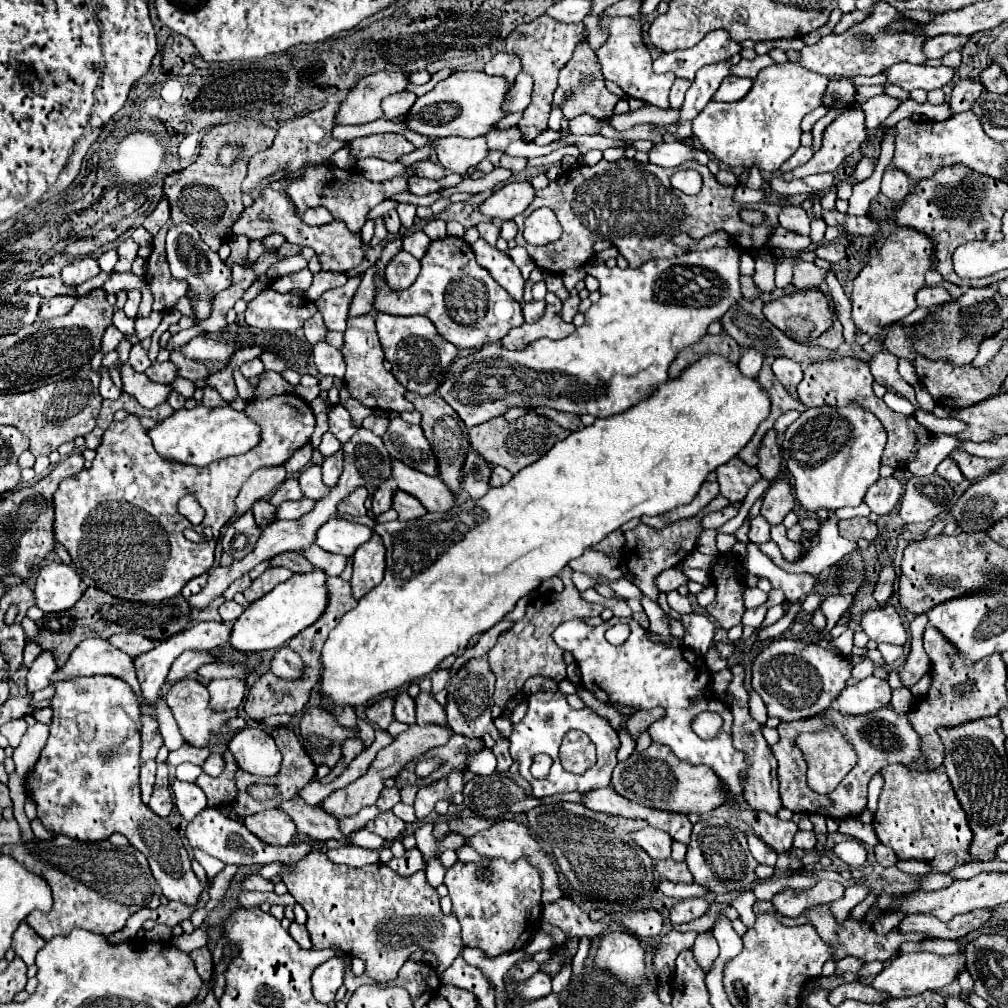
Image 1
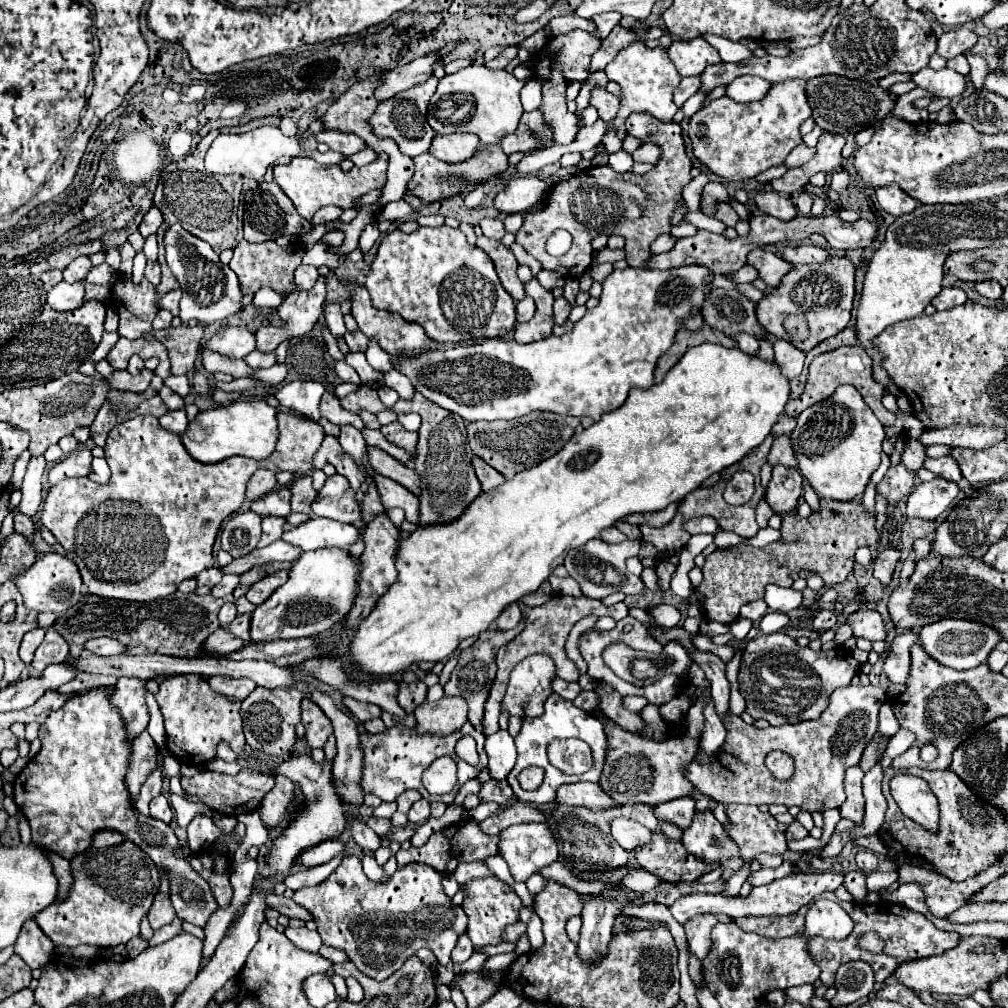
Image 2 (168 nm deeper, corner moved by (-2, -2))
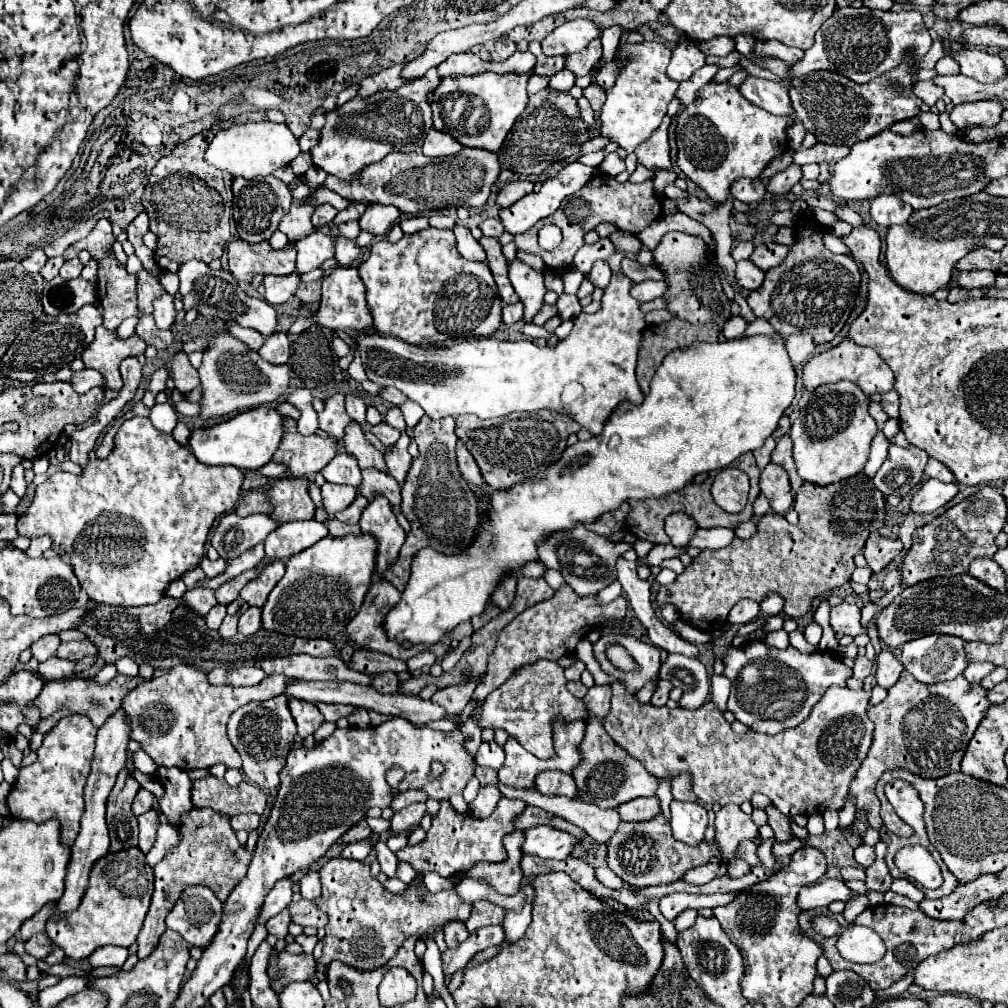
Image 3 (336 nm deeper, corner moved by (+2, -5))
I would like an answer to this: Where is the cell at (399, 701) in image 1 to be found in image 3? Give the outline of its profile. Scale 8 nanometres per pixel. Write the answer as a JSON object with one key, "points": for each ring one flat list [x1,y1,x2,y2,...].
{"points":[[284,656,262,660,262,670,266,674,286,674,290,678,302,680,350,680,354,684,370,686,372,676,346,668,346,664,336,658,314,658,314,656]]}

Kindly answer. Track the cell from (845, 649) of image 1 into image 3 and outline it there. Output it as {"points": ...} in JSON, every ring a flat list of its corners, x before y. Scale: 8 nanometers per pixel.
{"points":[[794,630,794,632,790,632,788,636,790,636,790,646,794,646,796,650,800,650,800,652,808,652,808,654,816,652,816,648,810,646,810,644,804,640,802,630]]}

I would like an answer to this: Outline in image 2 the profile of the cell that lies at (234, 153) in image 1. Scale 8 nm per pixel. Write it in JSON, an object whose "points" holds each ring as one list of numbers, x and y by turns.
{"points":[[258,127,254,131,248,133,222,133,214,139,212,147,208,149,204,163,206,163,206,171,208,173,220,173,220,175,242,175,242,177,250,177,260,181,266,173,266,169,270,165,274,165,280,157,304,157,310,155,312,159,316,159,318,163,340,163,344,157,340,153,328,151,328,153,318,153,318,151,304,151,302,145,298,143,298,137,286,137,282,135,282,131,278,127]]}

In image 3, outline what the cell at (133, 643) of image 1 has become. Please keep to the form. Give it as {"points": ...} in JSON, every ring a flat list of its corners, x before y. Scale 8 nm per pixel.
{"points":[[82,640,82,642,62,642,58,646,58,650,56,650,56,656,58,658,72,660,72,662,78,662,84,656,96,656,96,654,98,654,98,650,96,650,96,646,90,640]]}

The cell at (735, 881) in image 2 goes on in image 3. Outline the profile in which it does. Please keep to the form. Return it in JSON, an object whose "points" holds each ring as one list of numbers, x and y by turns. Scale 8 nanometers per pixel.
{"points":[[726,804,716,812,716,840,724,860,736,858,736,848,742,840,758,836,758,828,738,804]]}

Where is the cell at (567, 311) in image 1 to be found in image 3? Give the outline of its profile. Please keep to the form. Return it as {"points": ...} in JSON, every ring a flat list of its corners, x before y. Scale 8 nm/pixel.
{"points":[[544,304,542,306,542,310,538,312,538,316,534,316,534,324,536,326,544,326,544,322,548,320,548,318,552,318,552,316,556,316,558,314,558,310,556,310,556,306,548,306,548,304]]}

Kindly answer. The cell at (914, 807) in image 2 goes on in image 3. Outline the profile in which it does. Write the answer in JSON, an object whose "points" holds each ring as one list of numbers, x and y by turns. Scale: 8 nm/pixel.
{"points":[[902,672,900,680,888,690,888,696,880,704,868,708,868,716,874,722,874,738,872,738,870,752,868,752,866,760,862,762,862,768,856,772,856,776,854,776,852,784,850,784,850,792,856,796,858,810,860,808,870,810,870,814,868,814,870,826,880,832,880,838,886,844,884,860,886,860,888,870,890,870,893,878,905,878,905,875,892,862,894,854,902,846,920,844,926,850,930,850,930,854,934,856,934,860,942,868,944,884,938,890,928,890,928,888,922,888,920,884,915,882,916,887,924,892,926,898,948,896,958,886,958,880,946,868,946,864,942,862,938,850,934,850,934,846,930,844,930,840,926,836,922,800,920,800,918,792,914,792,914,788,910,788,910,784,906,784,904,780,892,780,892,782,886,784,886,796,888,796,890,804,894,806,896,814,914,830,914,834,910,838,902,838,902,836,896,836,896,834,888,832,888,828,882,824,880,802,878,802,878,796,876,796,874,788,876,788,878,778,886,770,894,770,894,768,906,768,912,774,922,776,922,778,942,778,946,774,958,772,960,770,960,760,962,760,962,756,966,752,966,746,968,746,970,738,974,736,980,720,984,718,988,706,990,706,990,702,986,698,986,690,982,686,974,686,974,684,962,680,962,676,956,676,954,680,948,680,946,684,926,686,926,684,918,684,912,676,906,676,906,672]]}

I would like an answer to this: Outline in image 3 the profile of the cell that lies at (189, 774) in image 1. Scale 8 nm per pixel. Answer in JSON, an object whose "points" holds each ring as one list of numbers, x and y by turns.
{"points":[[136,750,134,754,132,754,132,764,134,764,134,768,136,770,140,770,140,772,144,772,144,774,154,774,154,768,158,768,156,764,154,764,154,760,144,752,144,750]]}

